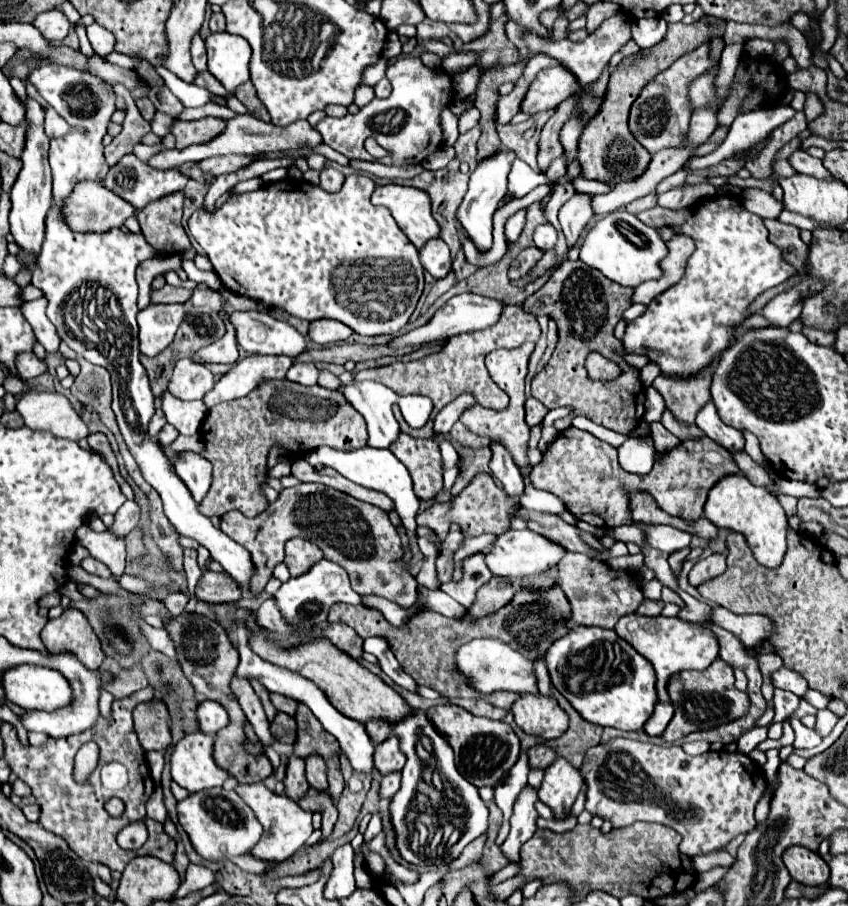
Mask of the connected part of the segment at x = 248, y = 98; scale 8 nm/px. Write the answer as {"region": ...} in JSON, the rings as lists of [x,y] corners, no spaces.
{"region":[[[247,80],[245,84],[241,84],[241,88],[235,90],[235,96],[237,96],[237,98],[251,110],[253,116],[257,116],[257,118],[261,118],[261,120],[265,120],[265,122],[271,120],[271,118],[269,118],[269,112],[265,110],[263,102],[261,102],[259,96],[257,96],[255,86],[253,86],[249,80]]]}

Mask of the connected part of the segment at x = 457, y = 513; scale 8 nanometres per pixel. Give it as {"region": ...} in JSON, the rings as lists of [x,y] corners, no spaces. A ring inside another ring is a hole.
{"region":[[[479,474],[475,480],[449,504],[433,504],[429,510],[417,514],[417,524],[431,528],[437,536],[445,536],[451,524],[459,524],[465,536],[481,536],[481,534],[501,534],[507,532],[511,520],[519,508],[519,500],[507,496],[503,488],[497,488],[489,474]]]}

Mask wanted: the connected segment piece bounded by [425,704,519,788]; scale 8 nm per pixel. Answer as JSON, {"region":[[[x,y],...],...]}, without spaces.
{"region":[[[439,704],[429,708],[427,718],[433,722],[437,732],[447,738],[449,746],[455,752],[455,764],[461,776],[465,776],[477,788],[481,786],[495,786],[517,762],[519,758],[519,738],[515,736],[513,728],[505,722],[479,718],[469,714],[467,710],[451,704]]]}

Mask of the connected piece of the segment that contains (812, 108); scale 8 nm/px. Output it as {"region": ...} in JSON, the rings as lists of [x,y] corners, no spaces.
{"region":[[[807,94],[807,100],[805,100],[805,118],[807,118],[807,124],[809,122],[813,122],[815,118],[819,118],[821,114],[823,114],[823,104],[821,104],[821,100],[815,96],[815,94]]]}

